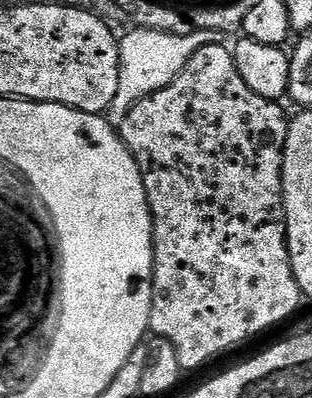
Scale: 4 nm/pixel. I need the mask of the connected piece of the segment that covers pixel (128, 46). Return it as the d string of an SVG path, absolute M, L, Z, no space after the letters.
M132 27L131 33L127 37L119 40L119 77L117 78L117 95L113 97L113 102L107 107L105 119L113 125L121 125L125 122L125 118L129 114L129 110L133 110L133 106L137 106L137 102L141 102L145 98L149 98L153 94L157 94L157 90L161 90L165 86L169 86L181 74L181 70L185 70L187 63L193 58L193 54L197 54L197 50L201 50L207 44L224 43L225 36L221 32L205 32L202 30L192 30L184 36L175 34L161 34L159 30L145 30L144 28Z

